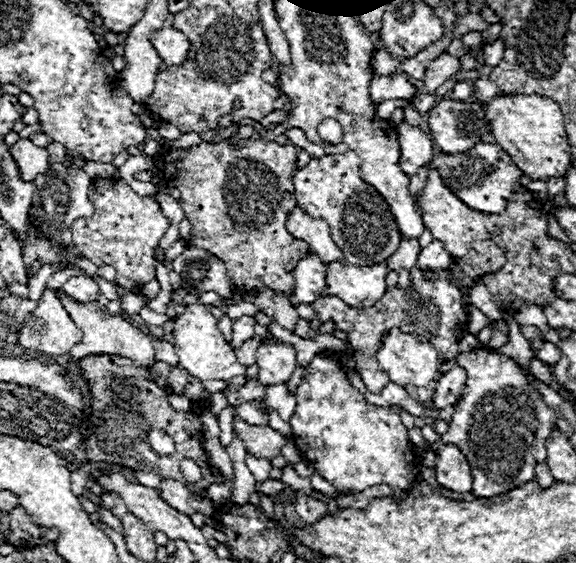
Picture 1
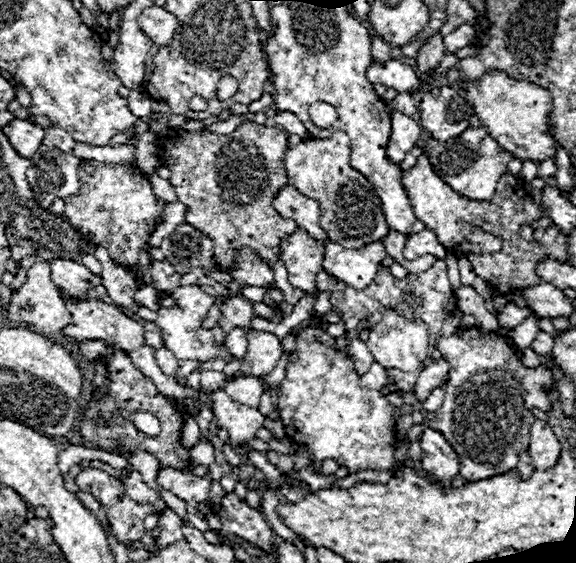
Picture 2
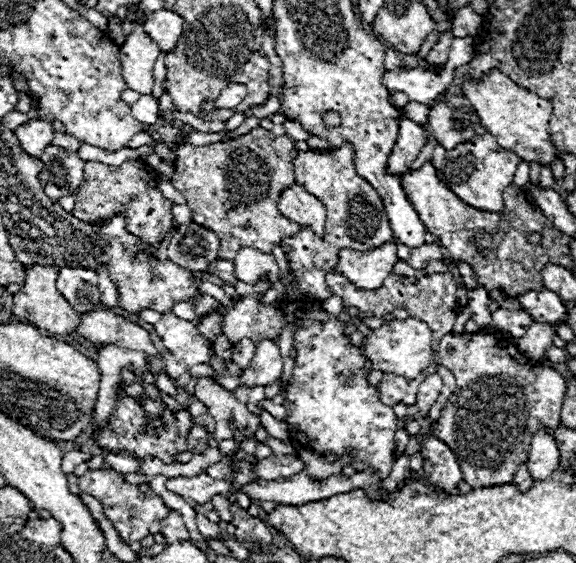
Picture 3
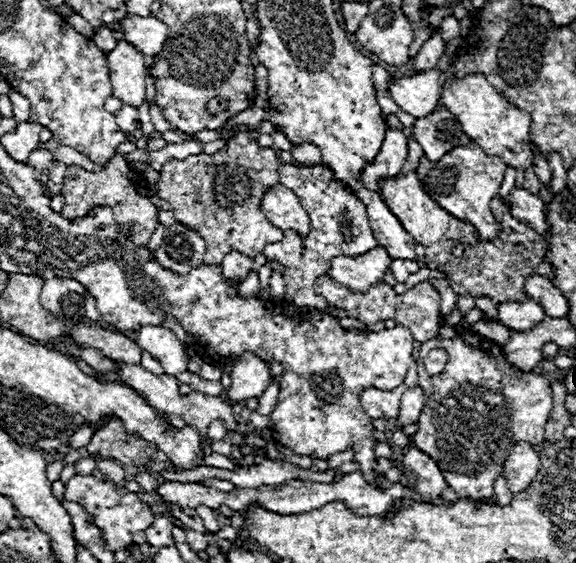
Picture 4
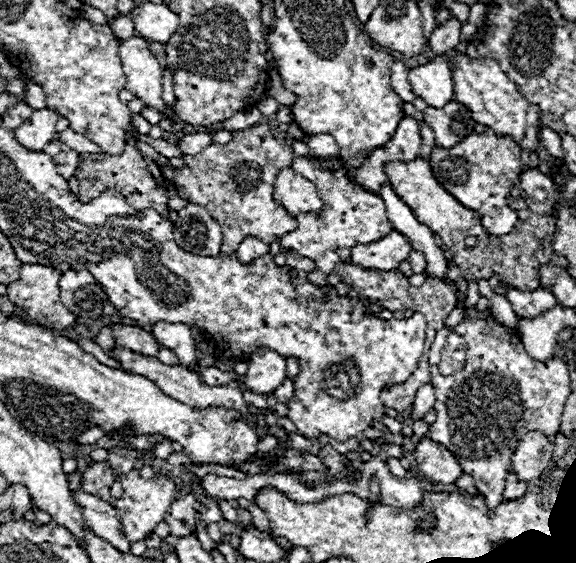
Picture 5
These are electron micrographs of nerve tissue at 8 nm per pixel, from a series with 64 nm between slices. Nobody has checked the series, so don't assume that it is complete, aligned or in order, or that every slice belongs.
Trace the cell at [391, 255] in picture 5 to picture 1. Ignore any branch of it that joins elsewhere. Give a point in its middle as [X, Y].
[360, 287]

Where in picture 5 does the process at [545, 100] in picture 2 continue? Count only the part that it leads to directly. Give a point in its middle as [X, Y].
[493, 99]

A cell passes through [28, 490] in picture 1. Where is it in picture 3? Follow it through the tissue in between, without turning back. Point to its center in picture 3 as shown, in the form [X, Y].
[30, 463]

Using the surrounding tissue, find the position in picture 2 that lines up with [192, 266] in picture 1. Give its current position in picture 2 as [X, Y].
[182, 249]

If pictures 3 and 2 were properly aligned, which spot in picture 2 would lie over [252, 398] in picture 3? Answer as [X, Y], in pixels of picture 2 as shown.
[248, 392]

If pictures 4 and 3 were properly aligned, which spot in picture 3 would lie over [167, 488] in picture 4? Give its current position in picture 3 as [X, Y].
[183, 479]

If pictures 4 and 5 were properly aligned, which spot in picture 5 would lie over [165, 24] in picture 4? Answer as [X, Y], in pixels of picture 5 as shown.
[179, 15]

